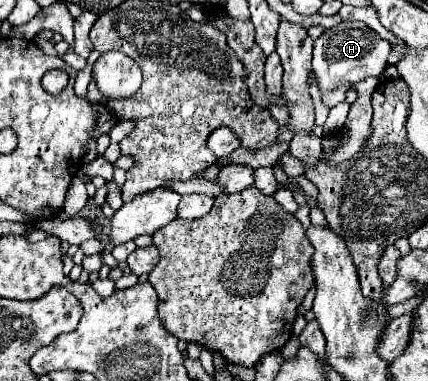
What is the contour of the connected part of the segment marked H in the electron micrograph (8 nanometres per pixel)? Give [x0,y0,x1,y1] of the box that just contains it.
[312,22,390,92]

